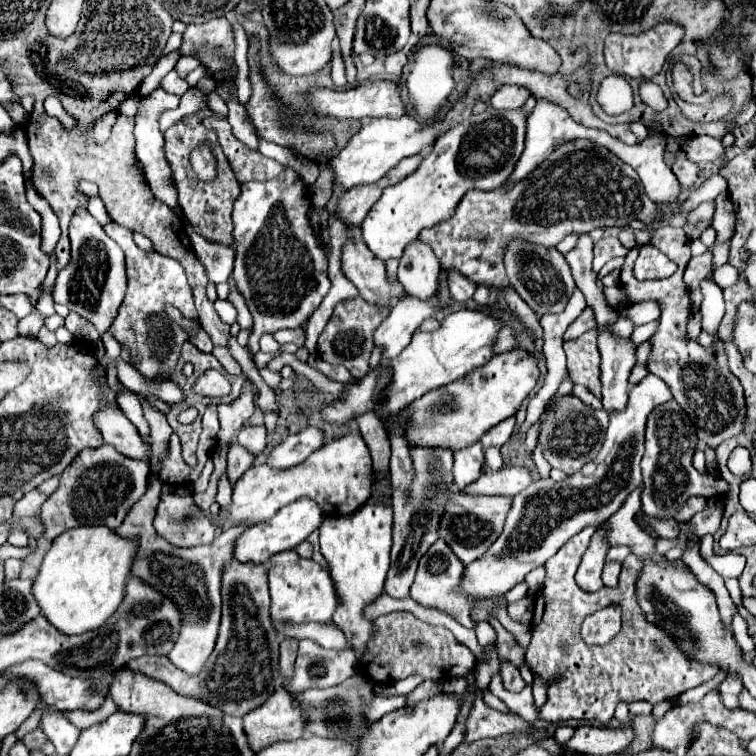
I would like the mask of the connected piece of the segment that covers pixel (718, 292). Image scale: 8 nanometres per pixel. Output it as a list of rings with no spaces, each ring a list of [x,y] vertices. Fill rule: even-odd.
[[[704,279],[700,284],[702,292],[704,292],[704,300],[702,300],[702,328],[714,338],[714,352],[718,352],[718,338],[717,328],[723,318],[725,312],[725,302],[723,298],[722,289],[714,284],[712,280]]]

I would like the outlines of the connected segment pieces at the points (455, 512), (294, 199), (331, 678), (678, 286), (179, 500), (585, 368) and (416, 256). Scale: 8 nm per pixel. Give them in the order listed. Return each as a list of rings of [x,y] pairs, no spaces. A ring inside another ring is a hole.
[[[454,488],[450,500],[446,502],[446,514],[442,518],[440,538],[444,538],[452,546],[454,554],[464,564],[468,564],[480,558],[496,542],[496,538],[504,530],[504,522],[510,508],[512,508],[512,498],[508,496],[466,496],[458,492],[458,488]]]
[[[288,166],[280,178],[244,184],[240,198],[234,202],[236,262],[232,276],[254,318],[254,328],[246,344],[250,354],[260,350],[258,340],[262,334],[302,326],[330,290],[328,258],[310,224],[310,210],[308,188]]]
[[[300,640],[294,676],[284,678],[282,686],[288,692],[298,694],[308,688],[338,686],[352,674],[356,674],[356,656],[352,648],[326,650],[312,640]]]
[[[668,224],[656,226],[652,230],[650,246],[656,246],[660,252],[664,252],[672,262],[676,262],[678,270],[664,280],[638,280],[632,274],[632,266],[636,260],[636,254],[640,246],[632,248],[626,256],[626,262],[620,272],[620,286],[626,292],[626,298],[630,304],[638,304],[644,300],[652,300],[660,306],[660,318],[658,328],[650,336],[650,358],[648,358],[648,372],[660,376],[672,390],[674,400],[686,410],[686,414],[692,418],[698,438],[710,446],[716,448],[720,442],[736,436],[742,432],[746,406],[744,406],[744,394],[738,378],[728,370],[720,368],[716,362],[716,356],[712,352],[706,352],[698,342],[686,340],[686,322],[690,316],[690,298],[688,288],[682,280],[682,272],[690,260],[690,240],[682,228],[672,228]]]
[[[162,494],[154,528],[176,548],[192,548],[214,540],[214,526],[208,514],[196,506],[192,494]]]
[[[590,330],[576,340],[564,342],[564,352],[568,358],[568,372],[574,384],[586,386],[594,396],[600,398],[600,352],[596,346],[596,332]]]
[[[414,240],[406,246],[400,258],[398,280],[404,284],[408,294],[420,300],[428,300],[438,294],[440,270],[440,262],[432,248],[420,240]]]

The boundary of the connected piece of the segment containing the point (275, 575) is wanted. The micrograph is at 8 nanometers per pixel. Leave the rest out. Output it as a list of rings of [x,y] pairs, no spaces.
[[[296,550],[274,554],[268,562],[268,584],[272,596],[272,620],[288,620],[288,622],[326,622],[332,618],[336,604],[336,586],[332,586],[332,576],[326,568],[316,564],[314,560],[306,560],[298,556]]]

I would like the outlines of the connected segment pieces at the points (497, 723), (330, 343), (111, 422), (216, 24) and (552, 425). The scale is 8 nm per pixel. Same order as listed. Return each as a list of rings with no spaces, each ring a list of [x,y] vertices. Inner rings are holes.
[[[474,690],[474,704],[464,726],[464,742],[472,742],[478,738],[496,738],[502,734],[528,732],[532,728],[532,724],[524,722],[520,716],[514,716],[510,712],[502,714],[486,706],[482,690]]]
[[[360,296],[338,302],[332,318],[328,320],[326,328],[322,330],[322,334],[318,338],[320,356],[330,364],[346,366],[354,378],[362,378],[368,372],[368,358],[374,348],[372,334],[386,316],[388,316],[386,308],[376,308],[368,302],[364,302]]]
[[[104,404],[96,414],[96,426],[106,444],[114,446],[120,454],[134,460],[148,460],[148,444],[138,428],[122,414],[122,410]]]
[[[216,18],[204,24],[192,24],[184,32],[180,46],[182,54],[198,54],[204,64],[210,66],[210,76],[222,68],[222,58],[234,52],[232,28],[228,18]]]
[[[556,394],[556,398],[560,400],[550,400],[540,418],[538,444],[542,446],[544,458],[550,462],[552,468],[558,468],[566,474],[574,474],[582,470],[584,464],[592,462],[592,458],[596,458],[596,454],[600,452],[600,446],[604,442],[604,430],[608,428],[608,414],[604,410],[594,410],[586,406],[574,394]]]

